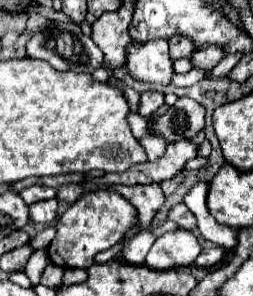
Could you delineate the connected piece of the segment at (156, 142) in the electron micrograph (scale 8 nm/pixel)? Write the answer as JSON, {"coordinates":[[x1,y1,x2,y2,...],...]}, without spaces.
{"coordinates":[[145,137,139,139,140,144,143,146,148,160,154,161,161,157,166,149,166,142,156,137]]}

